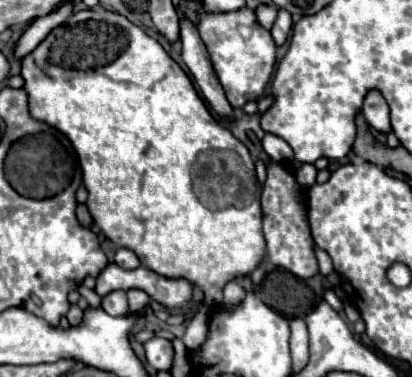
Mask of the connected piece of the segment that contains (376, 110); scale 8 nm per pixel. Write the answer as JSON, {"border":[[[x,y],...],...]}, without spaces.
{"border":[[[371,89],[371,91],[365,95],[361,113],[363,113],[363,117],[367,119],[367,123],[369,123],[371,127],[375,127],[377,131],[381,131],[381,133],[391,131],[389,105],[387,105],[385,97],[383,97],[377,89]]]}

